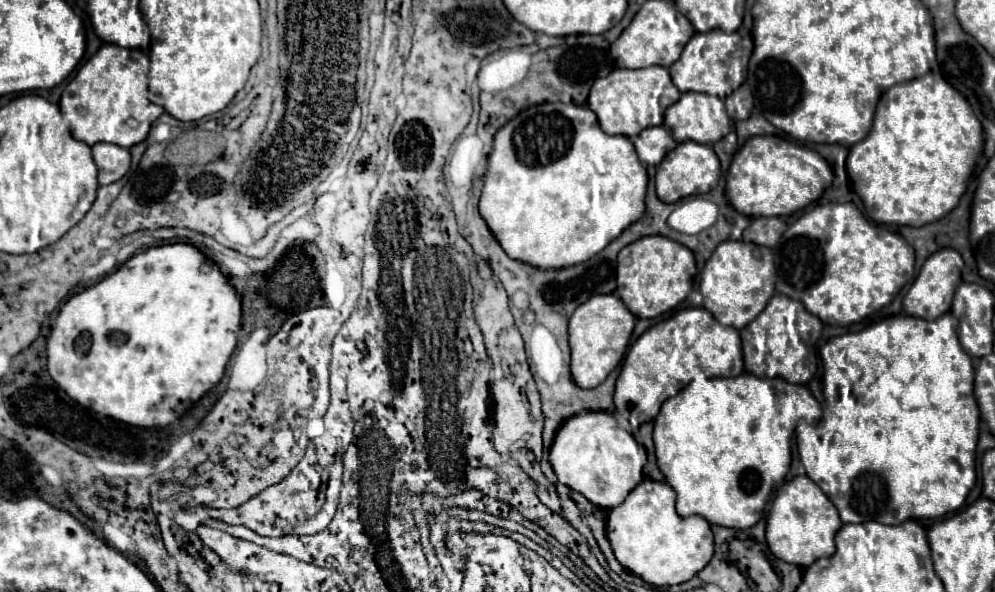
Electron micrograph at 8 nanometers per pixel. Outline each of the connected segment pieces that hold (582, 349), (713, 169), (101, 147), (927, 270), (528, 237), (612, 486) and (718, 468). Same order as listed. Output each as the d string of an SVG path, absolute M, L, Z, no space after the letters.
M615 294L591 296L569 318L569 346L571 346L571 376L579 388L599 386L611 370L621 362L629 338L633 334L635 316L627 312L625 304Z
M683 142L683 144L677 144L677 148L671 150L663 158L663 164L659 164L659 168L657 168L657 178L655 178L657 196L663 202L673 204L673 202L687 198L687 196L707 194L709 190L713 190L717 186L719 176L721 176L719 158L711 146L695 144L695 142Z
M95 144L93 160L99 170L99 184L113 184L129 170L131 154L127 148L115 144Z
M943 248L943 250L937 250L935 254L931 254L925 260L925 264L923 264L917 280L913 282L913 286L905 294L905 298L903 298L903 310L909 316L925 318L925 320L935 320L941 314L949 312L955 288L961 284L961 268L963 268L961 254L957 250L953 250L953 248Z
M543 102L543 104L535 104L527 110L521 110L513 120L509 120L495 134L493 150L489 154L489 166L485 172L485 184L483 184L483 192L481 192L481 200L479 200L479 214L483 216L487 228L491 228L493 236L499 240L501 248L505 250L505 254L509 258L525 262L535 268L557 270L557 268L567 268L567 266L575 266L575 264L589 260L591 256L599 254L611 240L615 240L627 226L637 222L645 212L645 192L647 192L647 170L639 162L635 146L627 136L605 134L597 122L595 112L587 106L563 104L563 102Z
M579 412L575 416L571 416L571 420L567 420L561 426L561 430L557 432L553 446L551 446L549 462L551 462L551 466L555 464L555 474L561 484L583 494L591 504L611 510L611 508L619 506L625 500L625 496L644 479L643 468L647 462L647 453L632 434L617 424L613 414L609 414L609 412Z
M741 374L735 378L709 378L709 380L695 380L691 384L687 384L687 388L683 388L683 392L679 392L677 396L673 396L671 400L663 402L663 408L659 410L659 416L653 420L655 428L653 428L653 442L655 442L655 454L657 454L657 466L665 476L665 482L675 490L677 494L677 512L679 516L703 516L709 524L717 524L717 526L725 526L725 528L751 528L755 526L761 518L763 518L763 508L767 506L771 492L775 488L779 488L785 482L785 476L789 472L791 466L791 436L797 428L799 420L805 420L809 424L817 422L821 416L821 406L819 402L813 398L813 394L809 392L807 386L799 386L799 384L791 384L779 378L757 378L755 374Z

